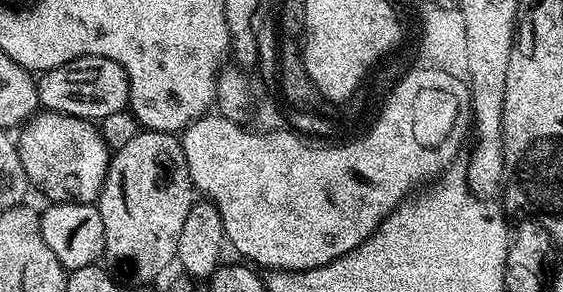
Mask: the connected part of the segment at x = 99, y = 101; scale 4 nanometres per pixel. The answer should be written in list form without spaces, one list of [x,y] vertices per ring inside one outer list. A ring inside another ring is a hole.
[[[102,56],[76,58],[53,70],[45,70],[39,75],[36,88],[40,106],[45,111],[66,116],[78,116],[89,120],[99,120],[128,106],[128,77],[114,60]]]

